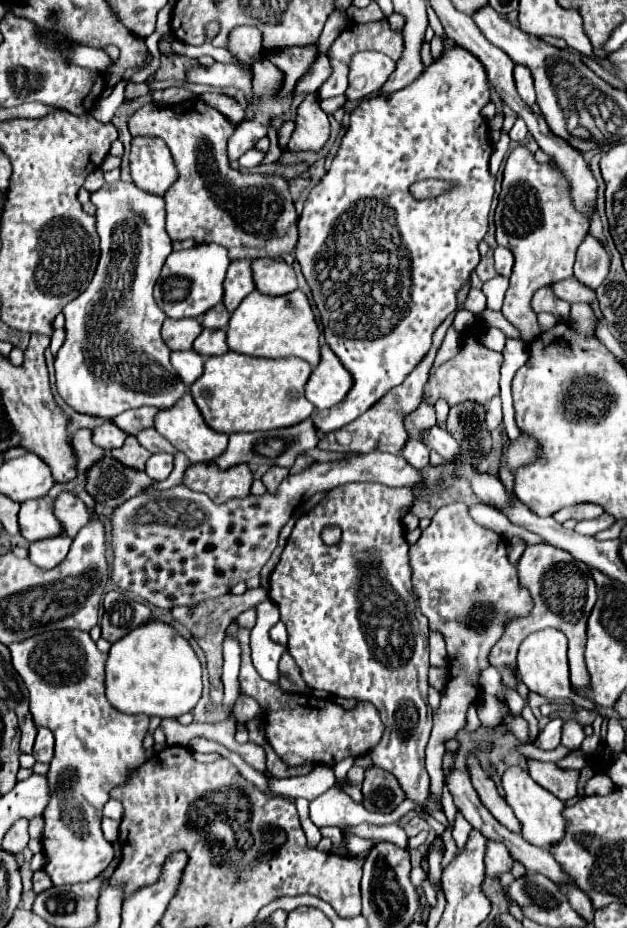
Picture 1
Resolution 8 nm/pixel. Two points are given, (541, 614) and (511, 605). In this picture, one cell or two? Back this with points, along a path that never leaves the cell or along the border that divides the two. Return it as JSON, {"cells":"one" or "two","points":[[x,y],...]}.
{"cells":"two","points":[[490,665],[489,654],[503,635],[507,622],[511,618],[527,617],[528,613],[532,610],[530,592],[519,584],[516,565]]}

